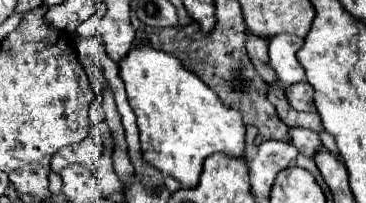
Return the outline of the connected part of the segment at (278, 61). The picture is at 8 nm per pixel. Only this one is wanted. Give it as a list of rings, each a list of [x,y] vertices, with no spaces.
[[[278,34],[270,38],[270,64],[276,76],[288,86],[294,82],[304,82],[306,74],[300,66],[296,52],[304,44],[304,38],[294,34]]]

